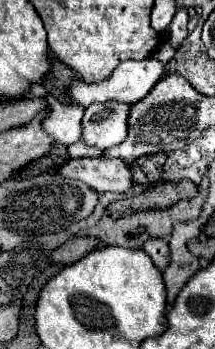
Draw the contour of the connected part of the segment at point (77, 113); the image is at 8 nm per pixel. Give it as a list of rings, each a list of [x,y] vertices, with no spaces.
[[[33,84],[30,91],[35,97],[45,97],[51,109],[51,113],[41,123],[43,131],[49,137],[53,137],[55,143],[63,143],[63,145],[77,143],[81,135],[79,123],[83,117],[83,109],[59,103],[42,85]]]

